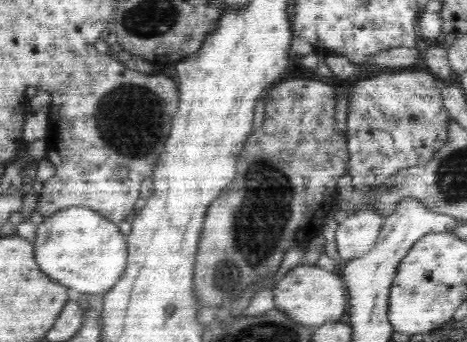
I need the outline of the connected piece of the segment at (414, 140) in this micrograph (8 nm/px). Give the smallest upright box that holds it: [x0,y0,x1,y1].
[346,67,450,191]

